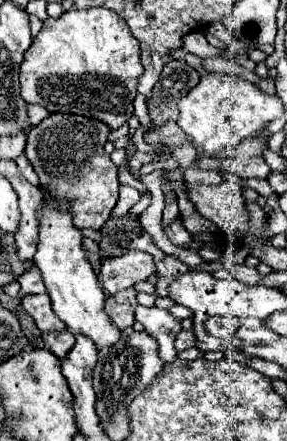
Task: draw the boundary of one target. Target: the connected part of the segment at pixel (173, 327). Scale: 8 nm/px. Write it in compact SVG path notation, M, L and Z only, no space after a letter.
M137 306L135 318L139 322L143 322L145 332L149 332L151 336L157 338L159 342L159 356L163 358L165 364L171 364L175 360L175 336L181 330L181 320L171 316L167 310L161 308L145 308L145 306Z

